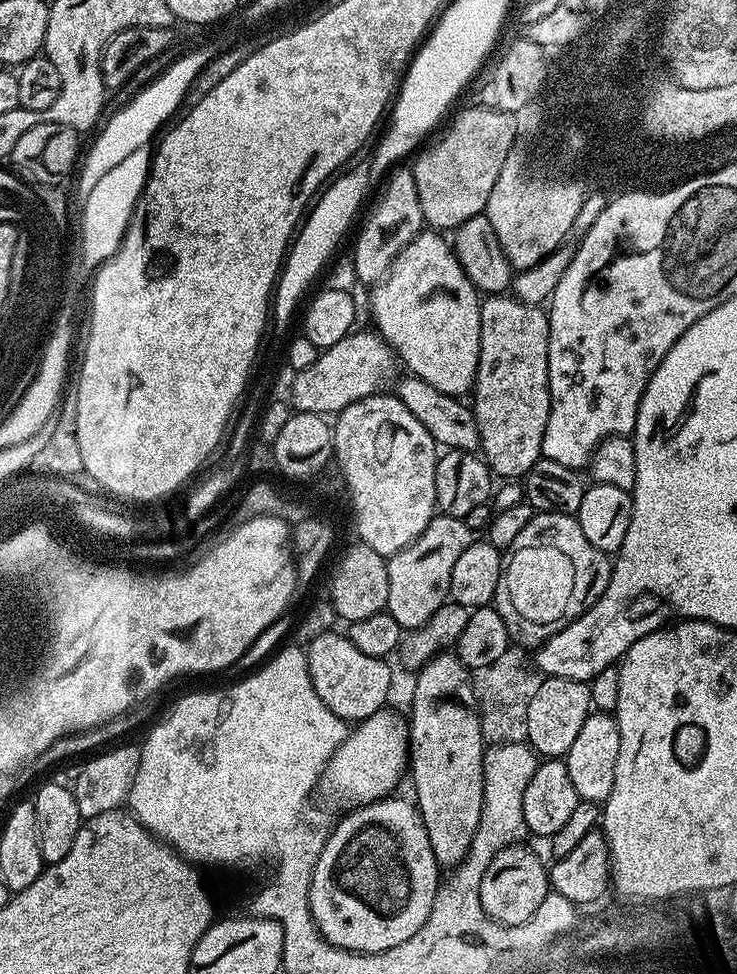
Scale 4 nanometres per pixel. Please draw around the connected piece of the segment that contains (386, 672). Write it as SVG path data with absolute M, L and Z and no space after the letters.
M336 630L319 634L306 645L308 654L308 673L314 690L324 705L339 720L359 722L370 718L370 714L379 712L389 703L388 695L392 692L392 672L388 669L389 661L379 656L367 656L348 640L347 635L340 636Z

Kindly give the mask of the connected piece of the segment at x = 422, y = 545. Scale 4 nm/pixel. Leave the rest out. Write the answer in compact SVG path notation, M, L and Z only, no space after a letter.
M437 514L417 540L387 557L390 598L386 611L392 615L394 622L398 622L400 629L419 628L450 600L448 591L454 562L458 562L458 554L462 554L462 550L466 550L473 539L472 529L461 517Z

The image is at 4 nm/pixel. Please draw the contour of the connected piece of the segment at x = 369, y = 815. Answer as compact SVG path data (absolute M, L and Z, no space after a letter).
M385 798L375 800L372 804L362 804L359 808L353 808L340 820L340 825L331 833L327 833L324 841L324 849L318 858L318 862L312 871L310 882L310 914L318 926L318 930L330 942L339 948L345 948L351 952L385 952L390 946L402 946L406 938L412 938L430 916L430 910L436 901L436 891L442 883L442 869L434 858L434 850L430 850L430 838L426 834L426 826L420 817L420 810L411 799L396 800L397 798Z

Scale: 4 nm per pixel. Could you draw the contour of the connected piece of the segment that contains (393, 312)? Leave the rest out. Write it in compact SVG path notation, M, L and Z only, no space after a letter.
M439 231L419 232L394 258L383 280L371 289L372 320L375 331L396 353L399 363L409 368L413 377L430 382L434 390L464 398L473 391L480 357L480 309L481 293L466 278L462 266L456 260L453 245L443 240Z

